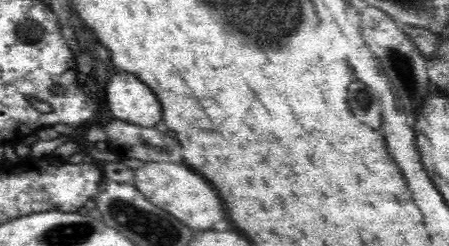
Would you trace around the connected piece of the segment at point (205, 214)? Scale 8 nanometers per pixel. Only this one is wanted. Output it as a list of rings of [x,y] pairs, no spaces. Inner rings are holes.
[[[144,162],[142,167],[135,170],[132,184],[148,202],[158,205],[192,229],[210,229],[216,221],[222,221],[226,217],[216,191],[184,165]]]

